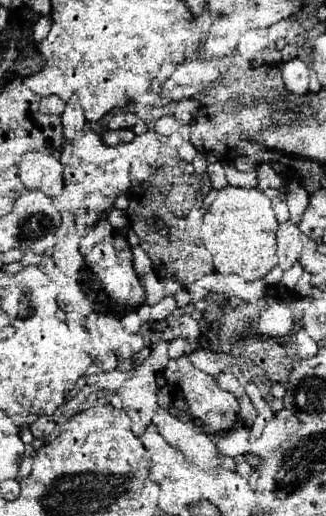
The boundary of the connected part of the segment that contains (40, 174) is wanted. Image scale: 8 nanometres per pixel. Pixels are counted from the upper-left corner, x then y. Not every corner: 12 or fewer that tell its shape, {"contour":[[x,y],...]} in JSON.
{"contour":[[26,153],[18,175],[26,191],[60,195],[62,163],[46,153]]}

